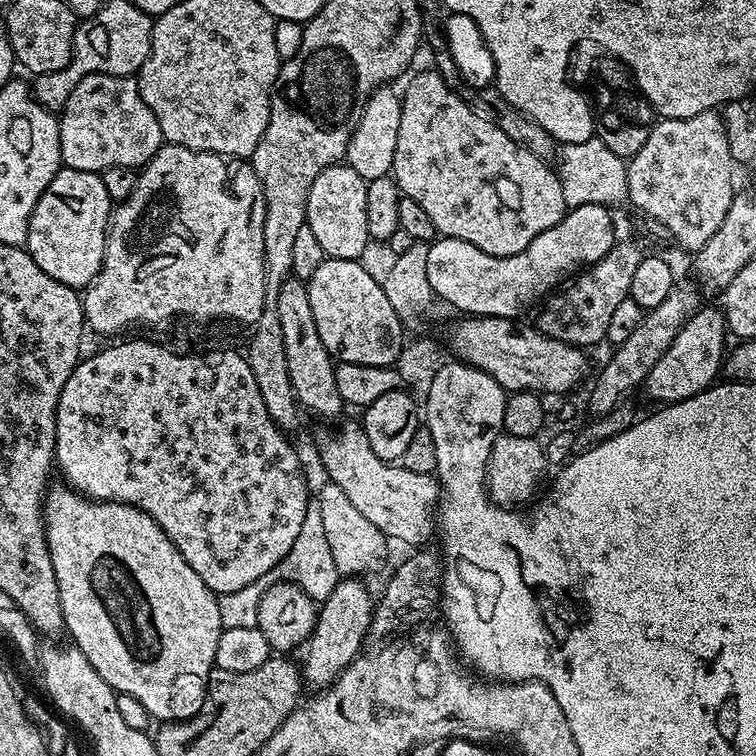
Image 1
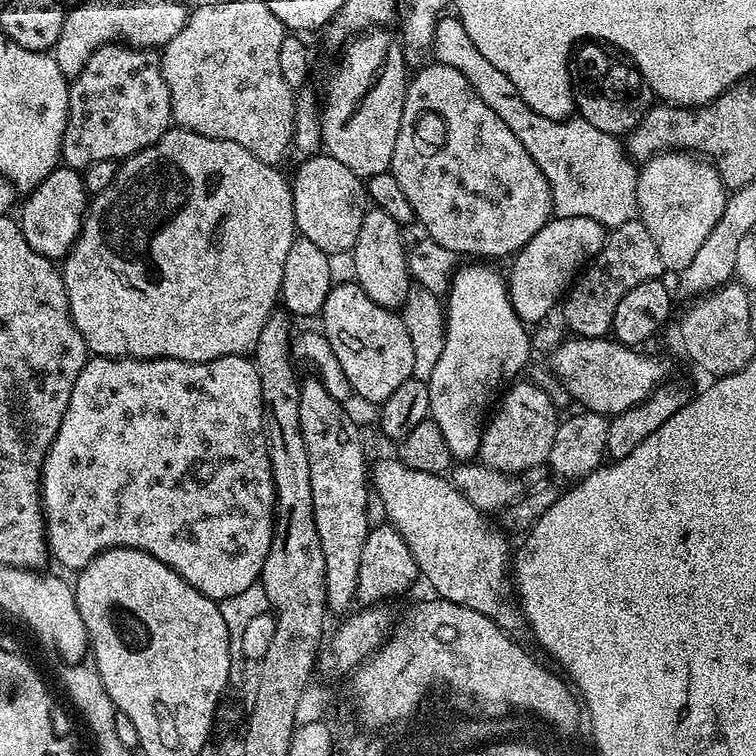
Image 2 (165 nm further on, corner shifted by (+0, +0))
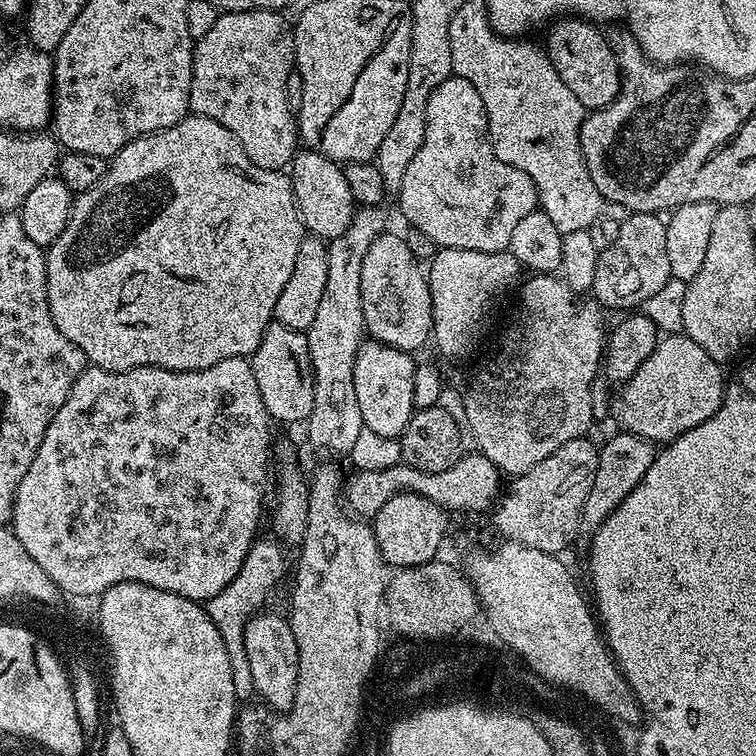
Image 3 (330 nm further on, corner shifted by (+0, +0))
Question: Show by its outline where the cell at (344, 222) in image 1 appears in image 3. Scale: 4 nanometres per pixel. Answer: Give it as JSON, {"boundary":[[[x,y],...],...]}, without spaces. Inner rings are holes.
{"boundary":[[[311,150],[297,151],[290,165],[290,179],[300,220],[311,235],[330,242],[350,226],[354,215],[354,201],[350,186],[346,186],[343,167],[335,160]]]}

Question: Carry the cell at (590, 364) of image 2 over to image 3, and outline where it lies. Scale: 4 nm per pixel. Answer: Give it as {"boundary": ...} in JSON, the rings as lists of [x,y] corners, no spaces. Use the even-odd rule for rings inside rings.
{"boundary":[[[668,334],[656,343],[654,354],[634,370],[629,380],[619,385],[620,397],[612,404],[612,416],[620,423],[619,427],[625,432],[651,440],[657,446],[663,446],[677,440],[686,430],[694,430],[694,426],[702,426],[720,409],[724,401],[726,387],[725,370],[722,364],[715,361],[705,350],[685,334]]]}

